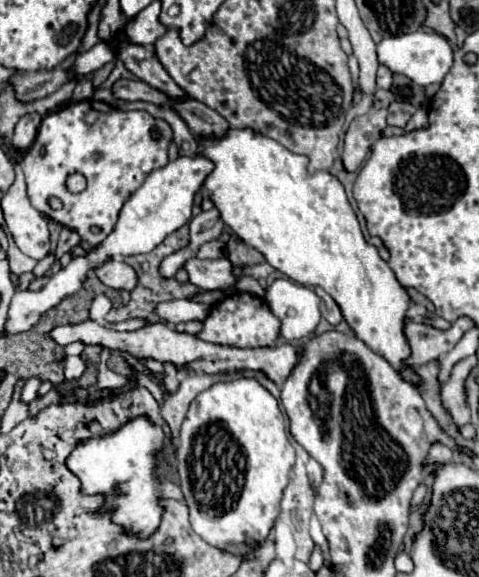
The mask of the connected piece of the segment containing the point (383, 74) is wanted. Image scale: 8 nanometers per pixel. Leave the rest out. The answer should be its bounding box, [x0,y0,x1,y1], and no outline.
[377,65,393,89]

